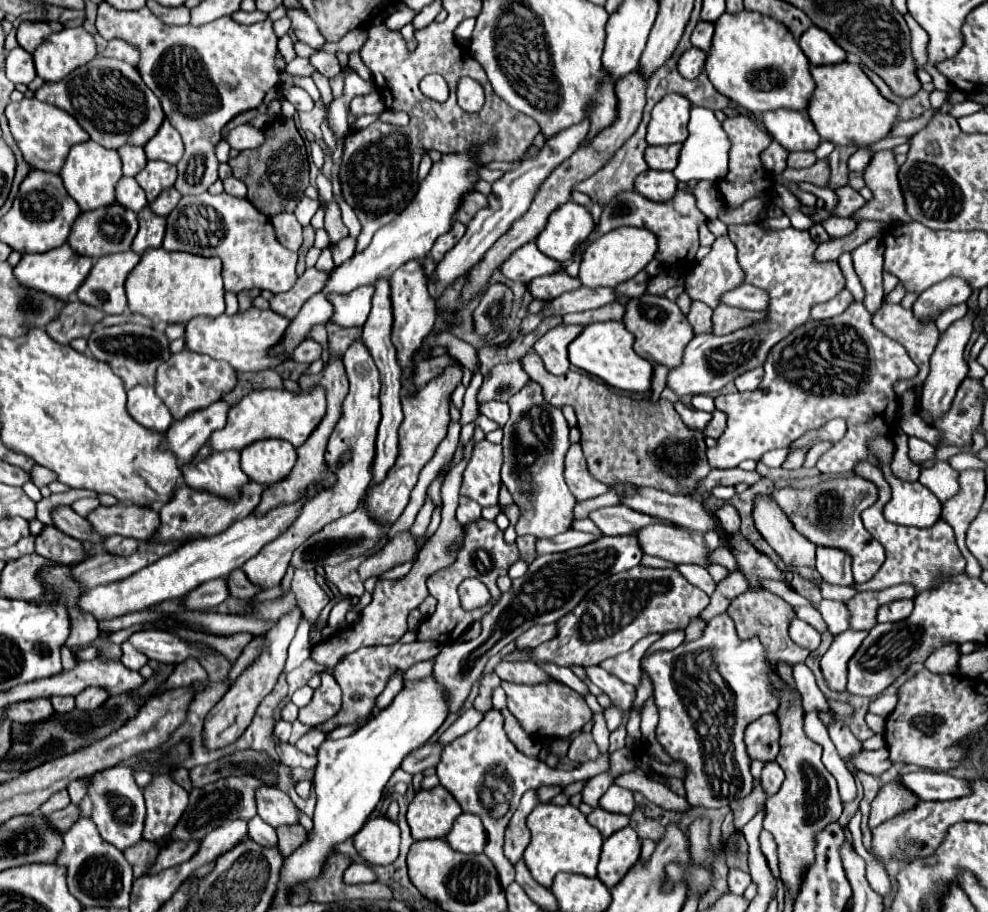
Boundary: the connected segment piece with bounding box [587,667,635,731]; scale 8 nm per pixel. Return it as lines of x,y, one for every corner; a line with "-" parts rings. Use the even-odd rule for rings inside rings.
587,667
587,675
603,693
609,695
611,705
605,709
605,719
607,719
607,727
615,731
623,723
621,713
631,711
631,705
635,699
635,687
627,685
625,681
607,673
601,667

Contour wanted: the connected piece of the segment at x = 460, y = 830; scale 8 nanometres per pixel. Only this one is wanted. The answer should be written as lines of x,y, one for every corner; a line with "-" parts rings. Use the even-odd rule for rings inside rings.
463,813
457,817
451,833
447,835
447,841
459,853
483,853
487,833
477,815

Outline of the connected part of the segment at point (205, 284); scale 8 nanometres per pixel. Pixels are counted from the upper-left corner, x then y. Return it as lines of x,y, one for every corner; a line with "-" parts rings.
161,247
149,249
147,253
143,253
139,265
129,273
125,289
129,299
129,311
147,317
153,325
185,325
193,317
219,317
225,311
221,261
217,257
209,259
191,253
169,253

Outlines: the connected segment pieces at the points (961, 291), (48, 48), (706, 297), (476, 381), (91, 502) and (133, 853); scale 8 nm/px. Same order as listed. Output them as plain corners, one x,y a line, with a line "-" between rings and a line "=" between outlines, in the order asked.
951,277
947,281
941,281
939,285
933,285
931,289
923,291
913,305
913,315
917,319
931,317
935,313
945,311
951,305
965,303
969,299
969,295
971,295
971,287
963,279
=
83,27
63,29
35,49
35,69
43,81
61,81
97,55
95,39
=
729,235
715,239
711,253
701,259
685,279
691,299
699,299
709,307
719,305
719,295
743,283
743,271
737,263
737,249
=
475,373
473,379
471,379
471,385
467,387
467,393
465,393
465,399
463,399
463,409
461,409
461,425
465,423
471,423
477,419
477,405
475,405
475,395
477,395
477,389
481,385
481,373
=
79,499
71,505
81,517
87,517
87,513
91,513
95,507
99,507
99,499
=
141,839
139,843
135,843
135,847
127,847
123,851
125,859
133,865
133,875
135,877
141,877
145,873
145,867
155,859
155,853
159,851
159,845
157,843
151,843
151,841
145,841

